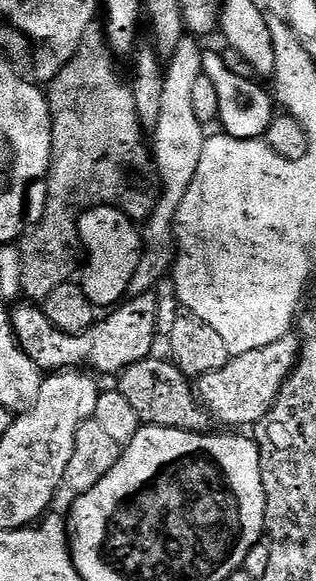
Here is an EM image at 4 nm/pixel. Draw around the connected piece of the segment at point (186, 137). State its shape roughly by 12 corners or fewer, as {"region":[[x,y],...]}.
{"region":[[185,37],[166,65],[154,162],[162,190],[142,227],[129,296],[176,265],[176,214],[206,138],[205,52]]}

